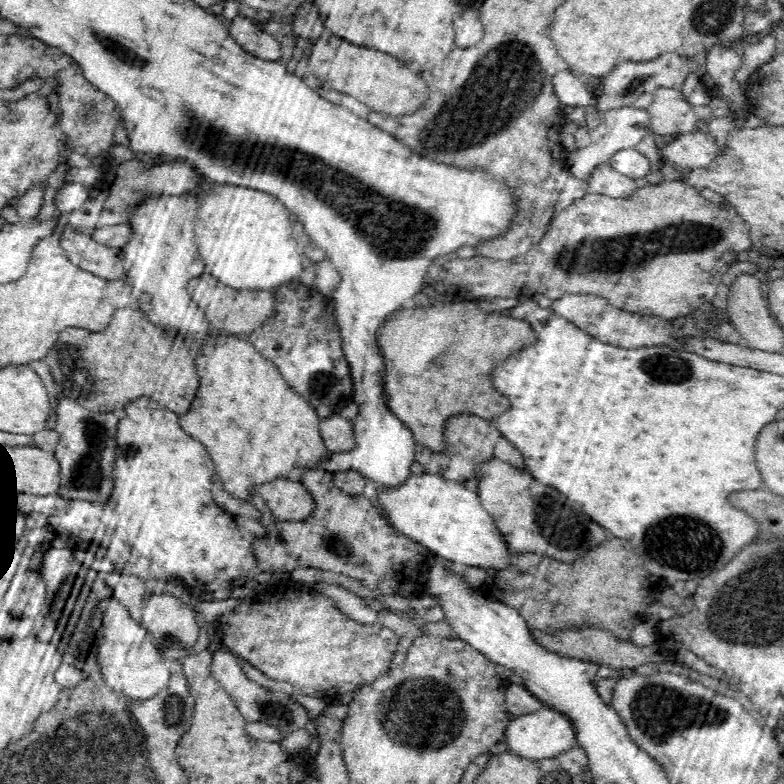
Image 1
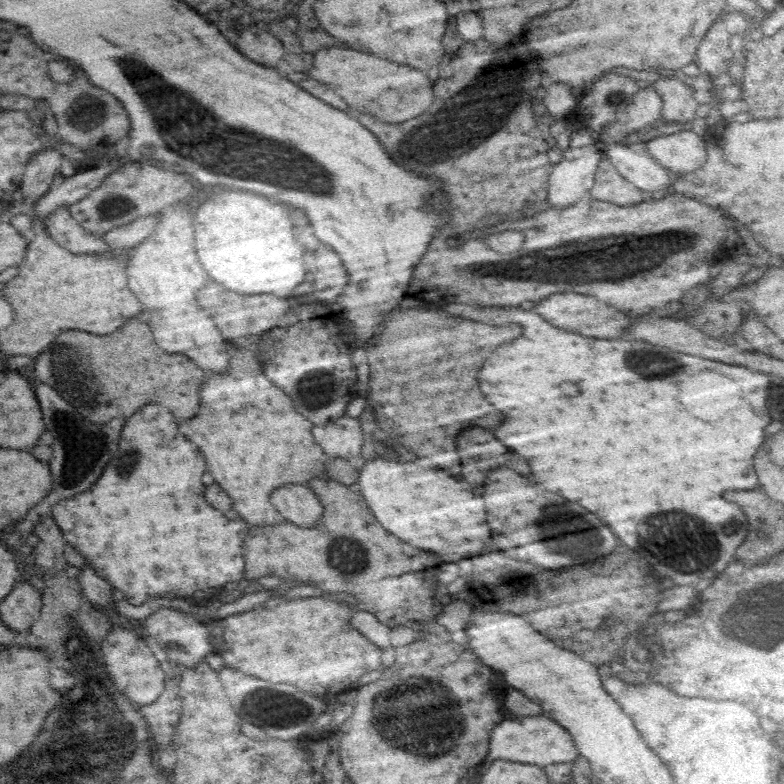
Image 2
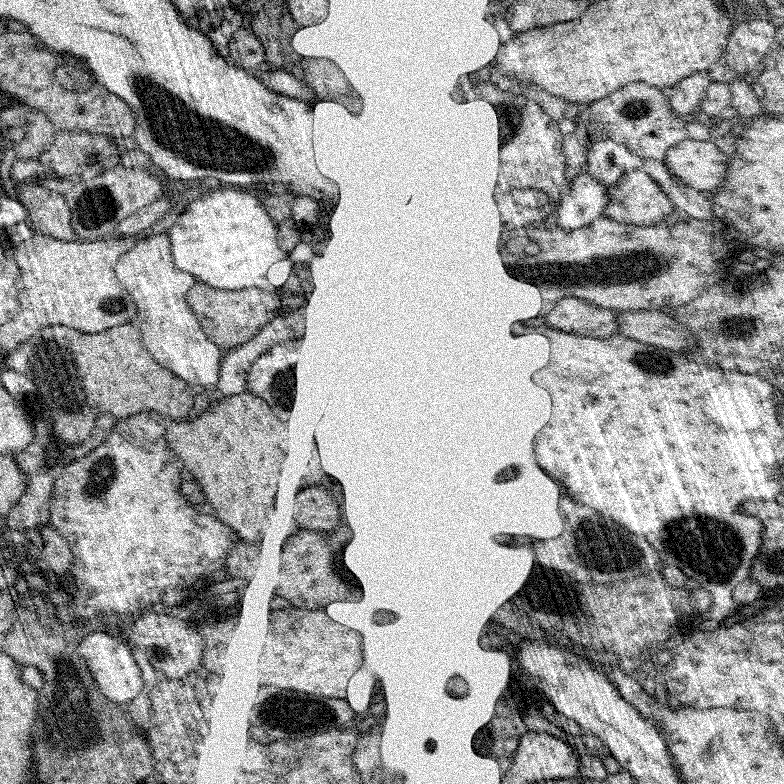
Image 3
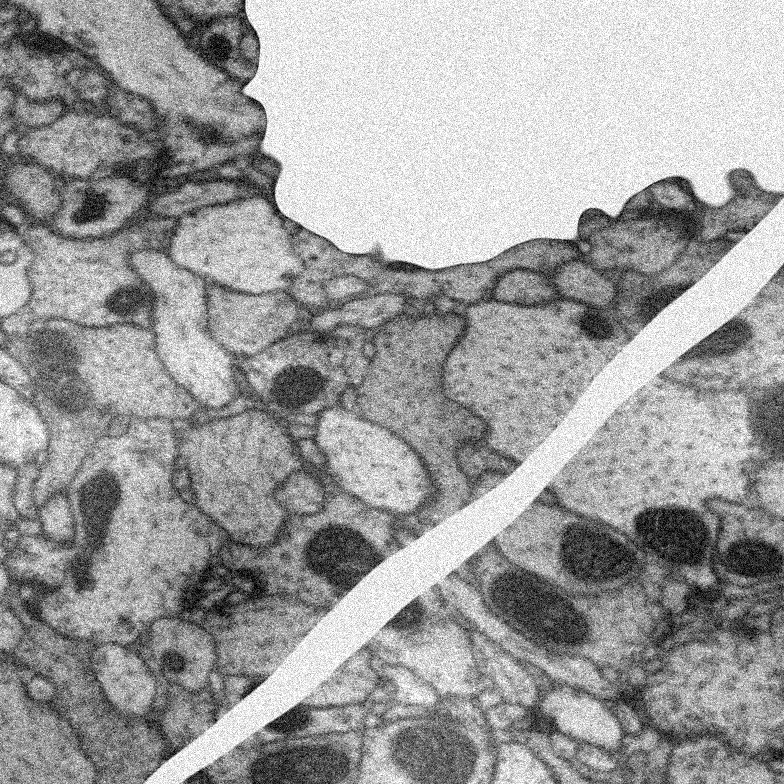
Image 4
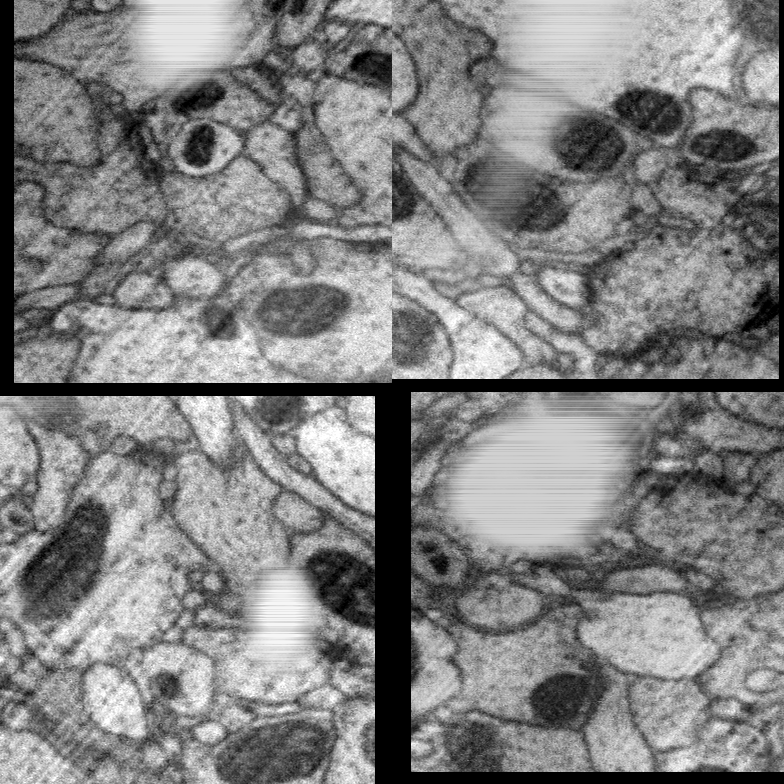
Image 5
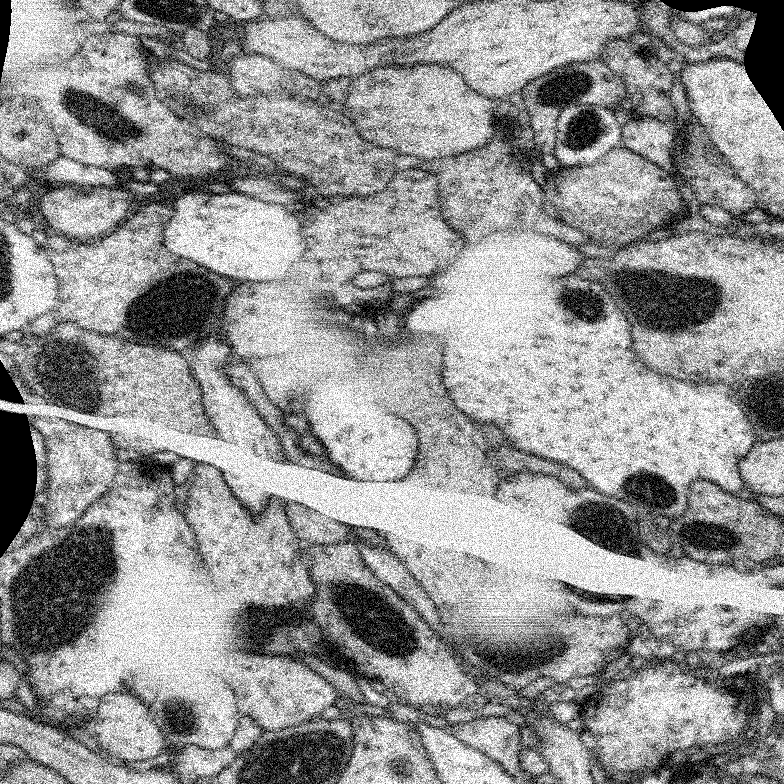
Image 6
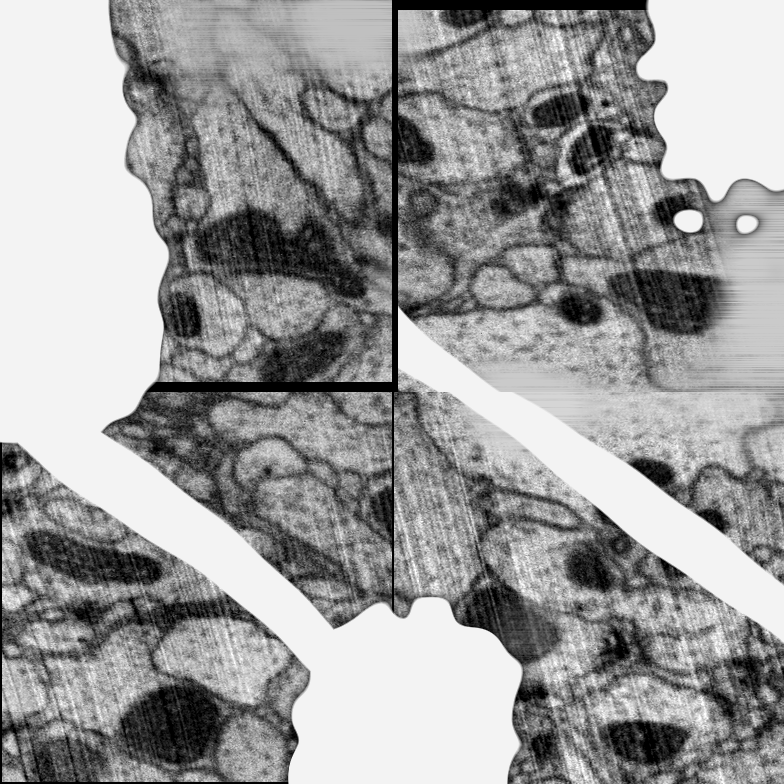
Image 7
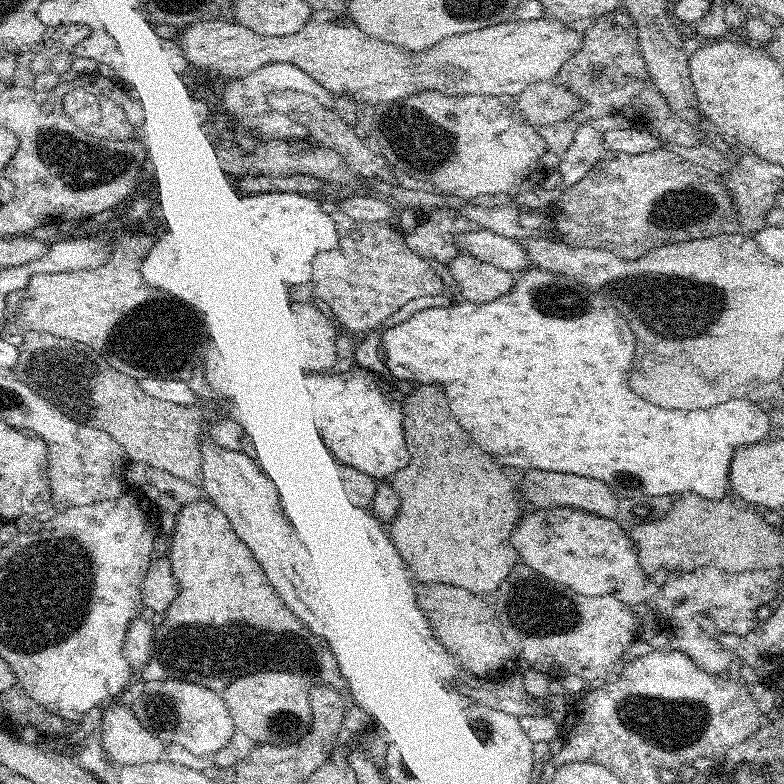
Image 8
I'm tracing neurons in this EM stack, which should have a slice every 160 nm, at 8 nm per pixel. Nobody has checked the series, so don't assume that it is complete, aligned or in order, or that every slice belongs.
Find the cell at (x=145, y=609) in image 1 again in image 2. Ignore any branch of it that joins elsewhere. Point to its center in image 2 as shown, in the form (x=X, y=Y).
(x=187, y=641)

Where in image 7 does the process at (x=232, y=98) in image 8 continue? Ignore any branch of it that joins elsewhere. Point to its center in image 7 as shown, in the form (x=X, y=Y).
(x=270, y=457)

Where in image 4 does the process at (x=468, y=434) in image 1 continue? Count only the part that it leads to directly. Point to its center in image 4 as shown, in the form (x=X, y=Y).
(x=474, y=459)

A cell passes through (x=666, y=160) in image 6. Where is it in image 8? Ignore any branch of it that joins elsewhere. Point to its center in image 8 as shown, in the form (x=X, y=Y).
(x=631, y=141)

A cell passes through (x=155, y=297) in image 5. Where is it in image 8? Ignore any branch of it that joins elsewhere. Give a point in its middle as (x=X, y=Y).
(x=481, y=282)

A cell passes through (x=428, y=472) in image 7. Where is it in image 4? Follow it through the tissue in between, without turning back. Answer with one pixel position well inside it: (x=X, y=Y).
(x=395, y=392)

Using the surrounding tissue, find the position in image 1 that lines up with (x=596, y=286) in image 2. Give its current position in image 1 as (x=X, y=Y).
(x=596, y=286)

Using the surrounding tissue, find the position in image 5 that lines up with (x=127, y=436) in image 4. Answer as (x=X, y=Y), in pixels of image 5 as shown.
(x=119, y=450)

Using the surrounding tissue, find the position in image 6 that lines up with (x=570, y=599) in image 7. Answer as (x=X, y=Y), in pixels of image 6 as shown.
(x=575, y=608)

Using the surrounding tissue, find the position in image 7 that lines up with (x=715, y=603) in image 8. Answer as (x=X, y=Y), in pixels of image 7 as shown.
(x=689, y=625)

